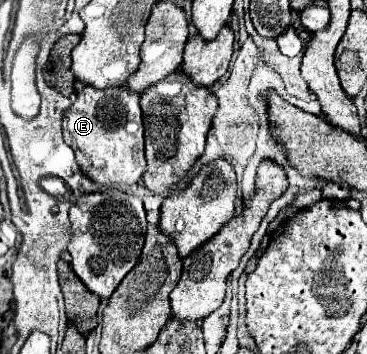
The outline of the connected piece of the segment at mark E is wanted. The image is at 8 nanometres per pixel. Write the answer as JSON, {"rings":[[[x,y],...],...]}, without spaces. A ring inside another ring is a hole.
{"rings":[[[83,86],[75,92],[73,104],[63,114],[63,140],[75,150],[77,164],[81,170],[101,186],[133,186],[141,180],[145,172],[145,138],[143,138],[143,118],[139,106],[139,92],[129,92],[123,88],[89,88]]]}

